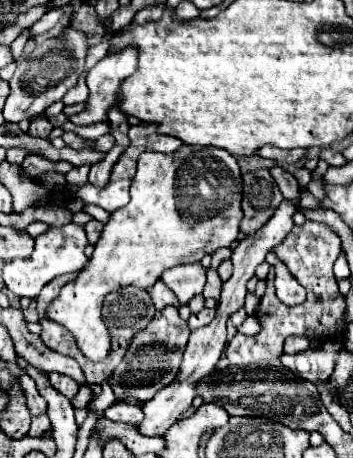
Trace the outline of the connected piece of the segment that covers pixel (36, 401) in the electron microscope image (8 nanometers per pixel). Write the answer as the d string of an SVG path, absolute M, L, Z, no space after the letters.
M25 372L19 377L19 385L23 387L25 391L25 397L27 397L27 407L31 411L31 415L41 415L47 411L47 403L45 399L37 393L37 387L35 387L35 381L29 379L29 375Z

